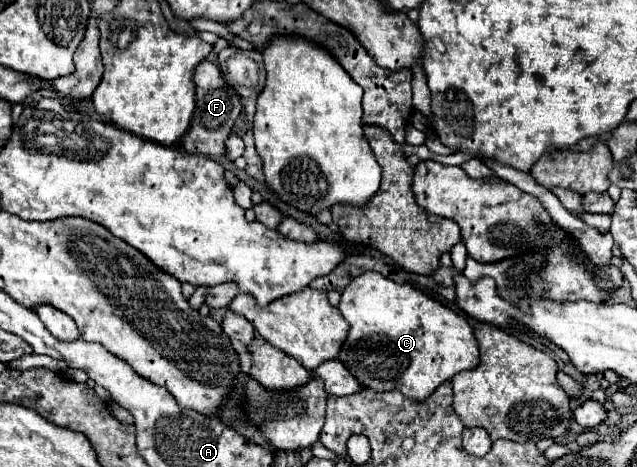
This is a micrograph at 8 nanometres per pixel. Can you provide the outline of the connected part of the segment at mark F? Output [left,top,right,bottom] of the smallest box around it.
[181,60,241,160]

